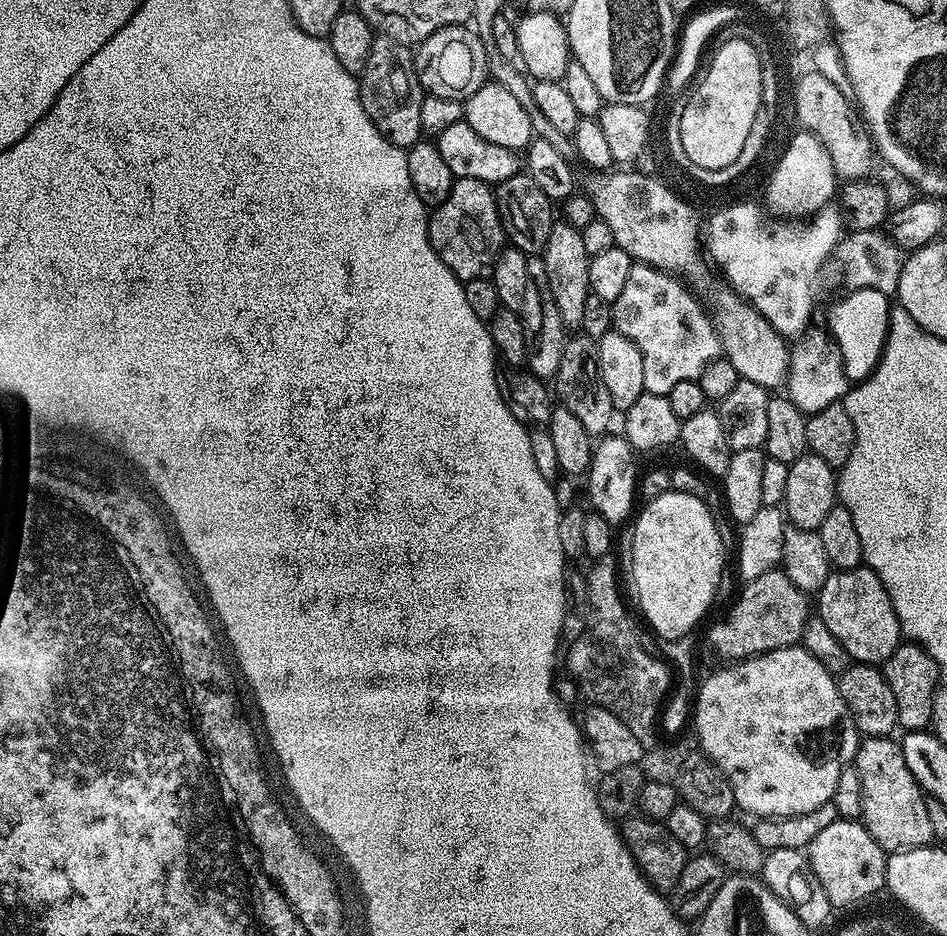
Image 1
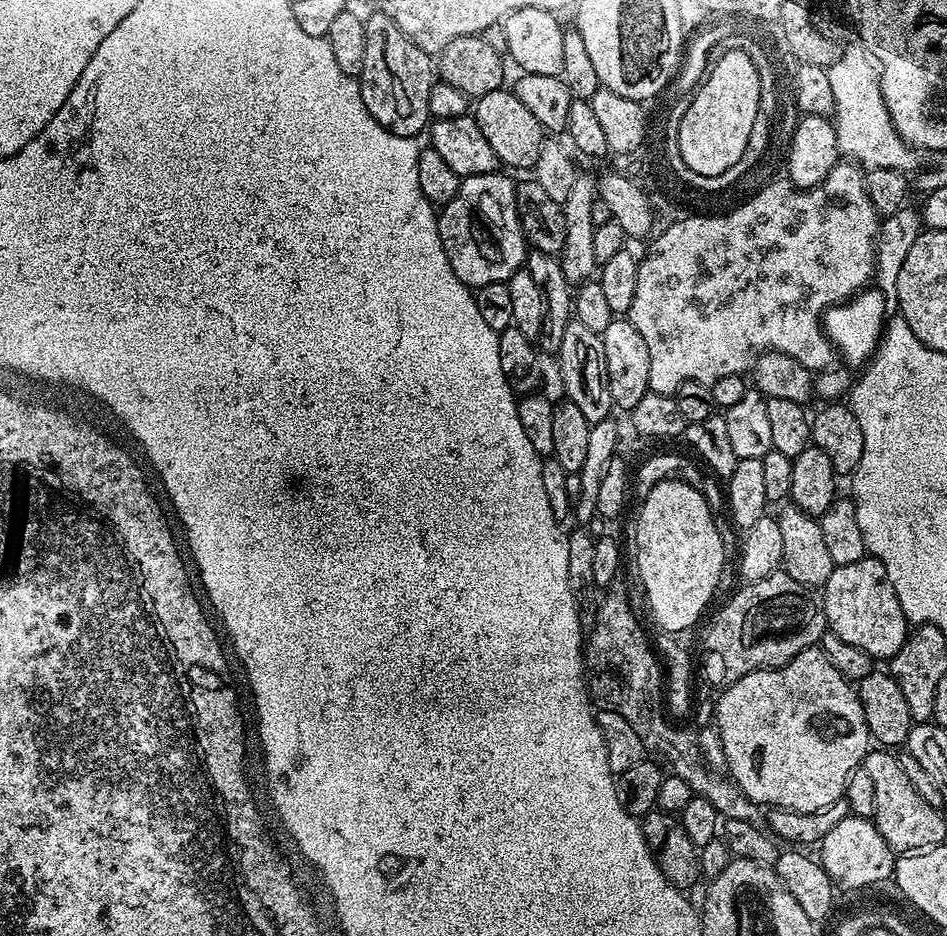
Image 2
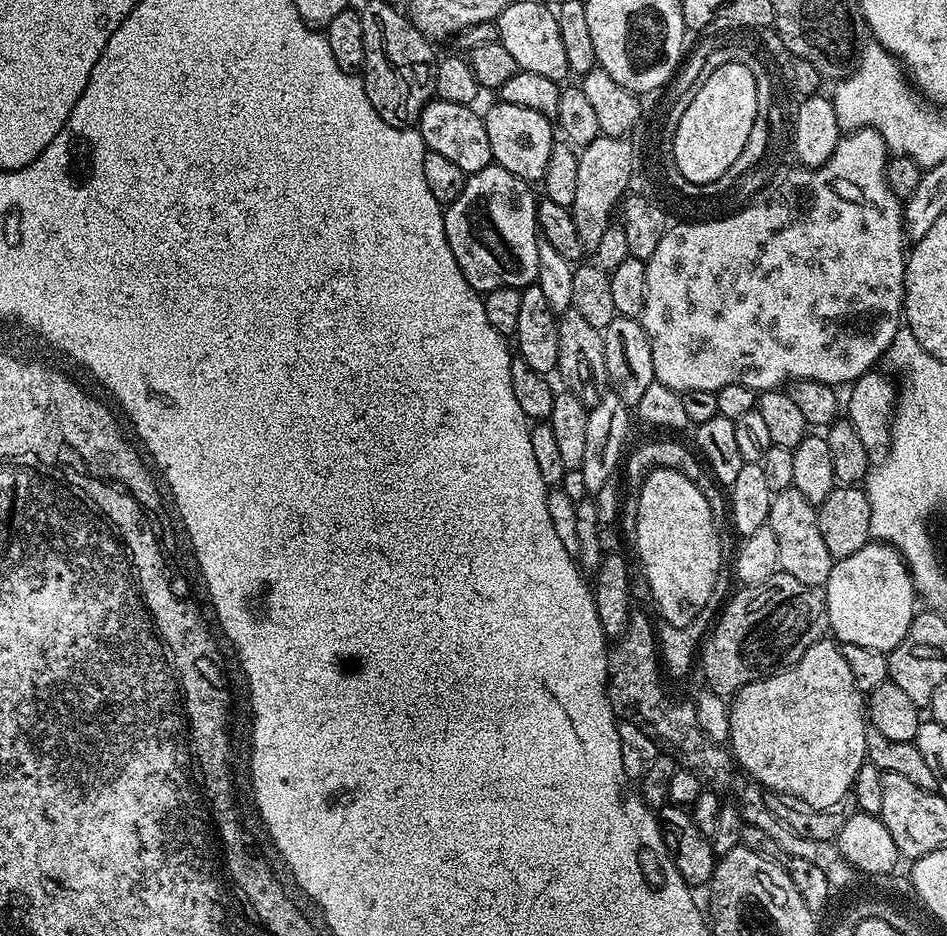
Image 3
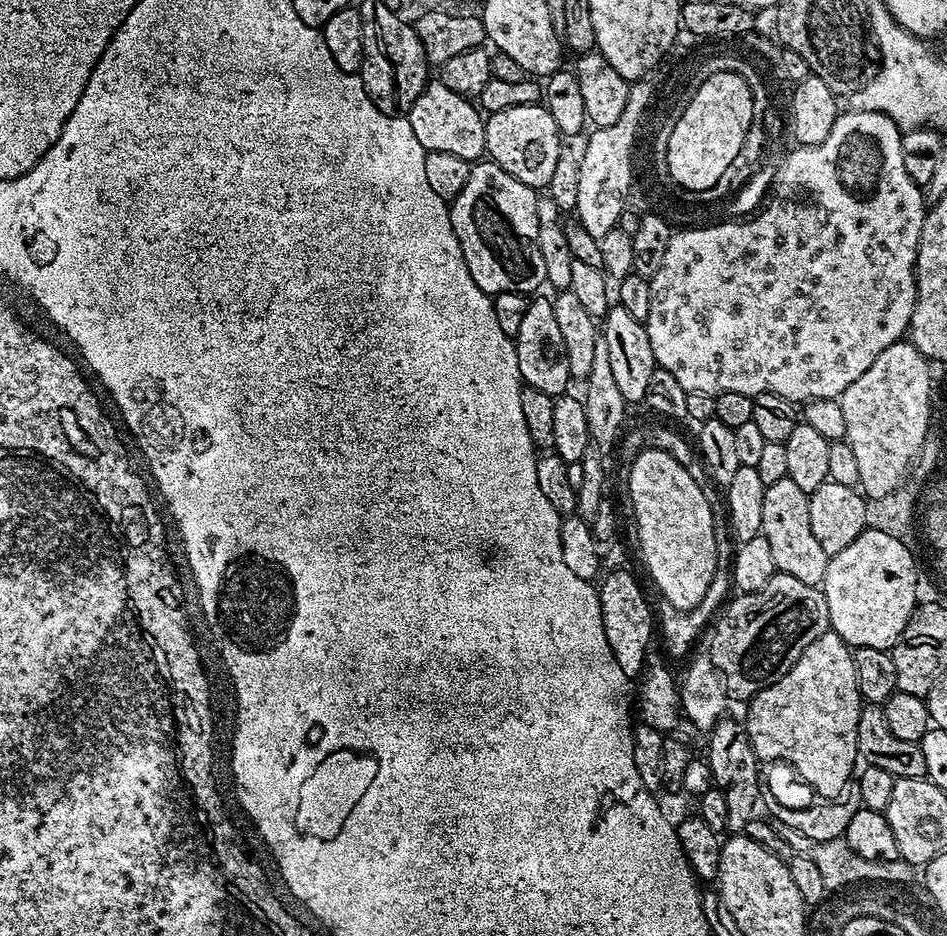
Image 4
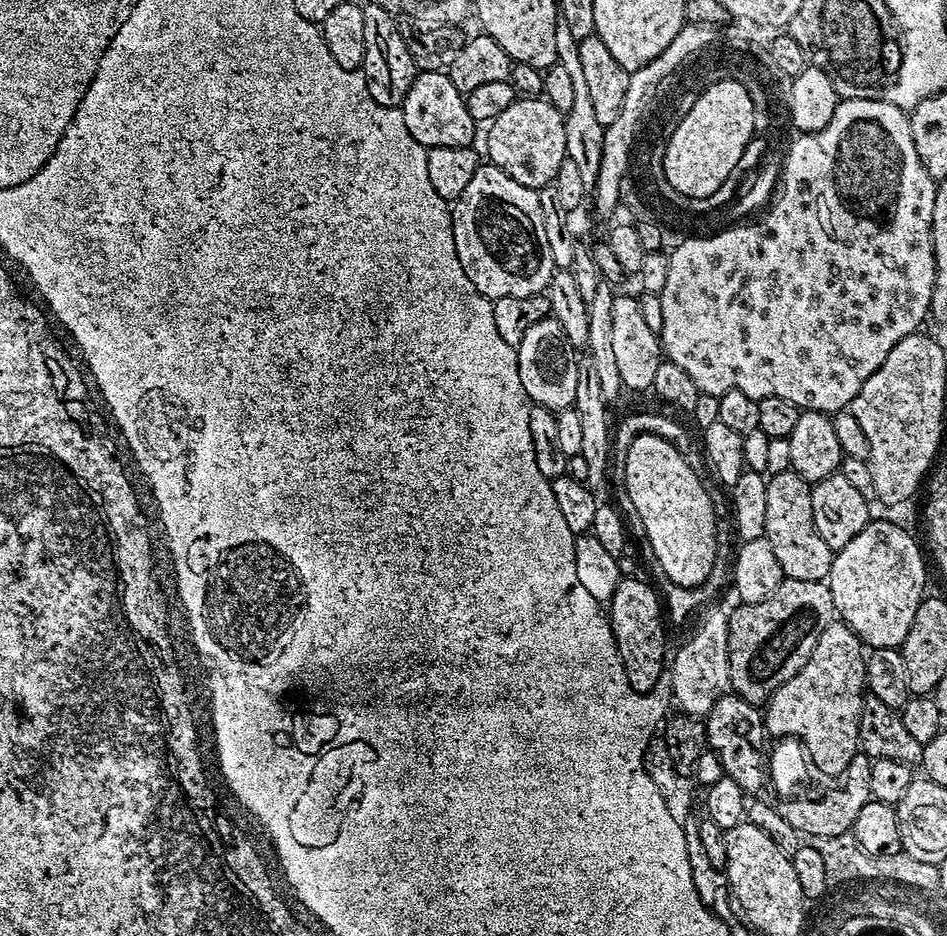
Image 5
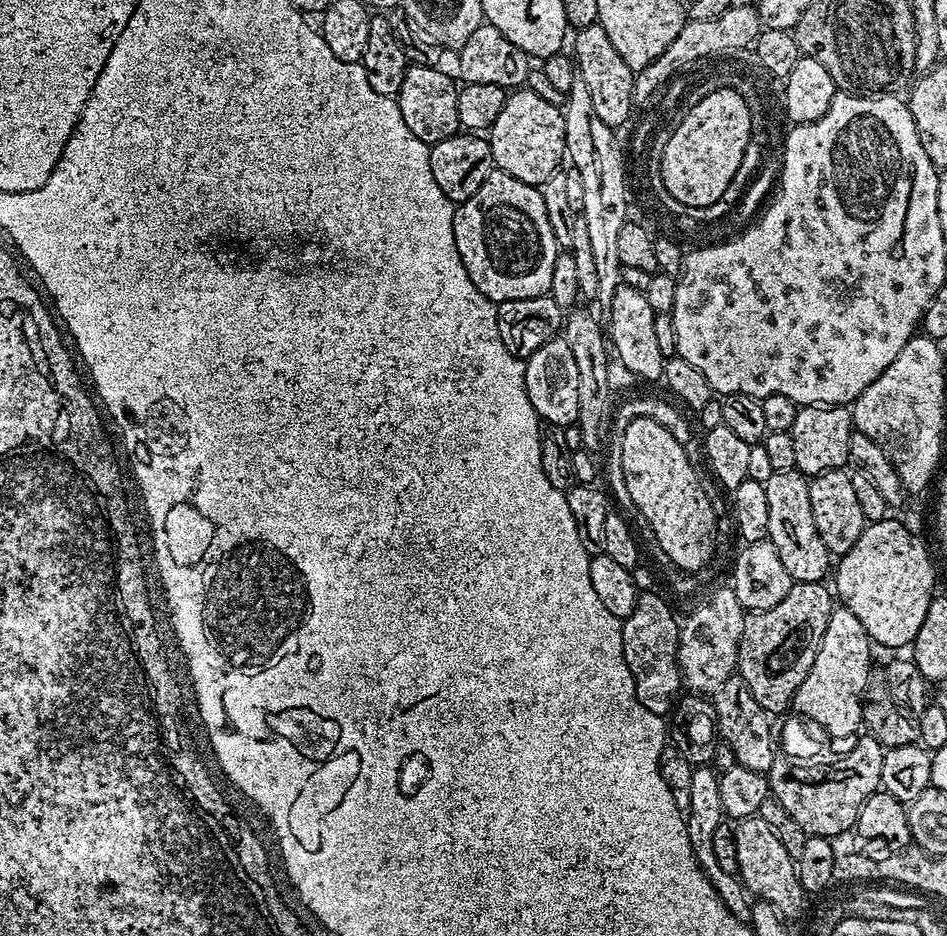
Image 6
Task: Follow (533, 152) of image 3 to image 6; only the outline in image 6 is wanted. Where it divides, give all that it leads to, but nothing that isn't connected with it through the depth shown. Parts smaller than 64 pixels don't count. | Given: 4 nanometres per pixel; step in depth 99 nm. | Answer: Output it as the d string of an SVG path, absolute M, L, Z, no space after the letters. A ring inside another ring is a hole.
M527 90L513 91L490 129L492 163L518 182L541 186L565 163L565 138L564 114L559 107Z

